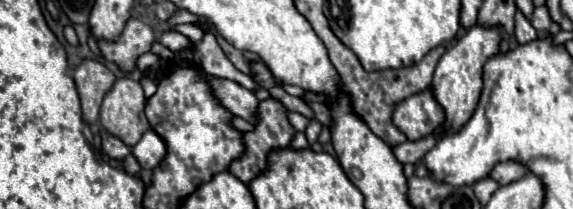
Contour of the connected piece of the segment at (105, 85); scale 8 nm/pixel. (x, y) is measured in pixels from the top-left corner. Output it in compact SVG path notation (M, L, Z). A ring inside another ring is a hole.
M82 60L80 66L74 70L74 82L82 102L84 122L86 124L98 122L102 98L116 82L116 76L98 60ZM80 86L82 86L82 94L80 94Z

